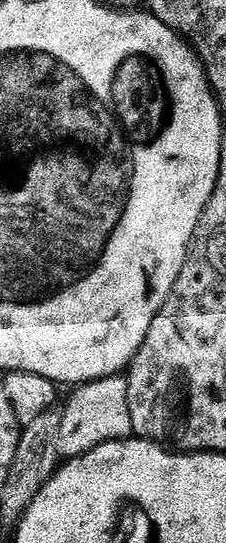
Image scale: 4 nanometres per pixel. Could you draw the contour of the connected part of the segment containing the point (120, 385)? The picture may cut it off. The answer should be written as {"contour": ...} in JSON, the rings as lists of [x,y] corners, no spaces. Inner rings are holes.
{"contour":[[[109,376],[106,380],[96,380],[90,384],[83,384],[72,389],[73,392],[69,396],[69,405],[63,408],[62,425],[59,429],[58,436],[58,454],[62,461],[77,460],[83,454],[87,454],[91,450],[95,450],[97,446],[103,446],[109,442],[115,442],[116,440],[128,440],[133,436],[133,427],[131,426],[131,406],[127,402],[127,382],[121,376]]]}

